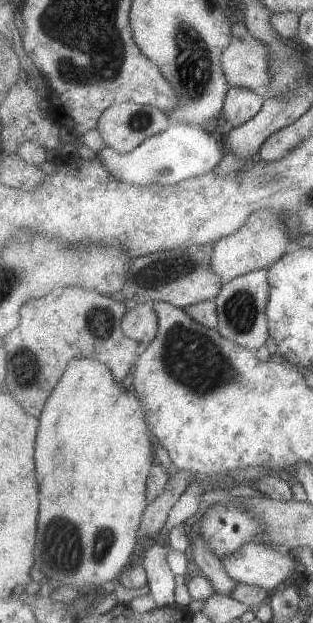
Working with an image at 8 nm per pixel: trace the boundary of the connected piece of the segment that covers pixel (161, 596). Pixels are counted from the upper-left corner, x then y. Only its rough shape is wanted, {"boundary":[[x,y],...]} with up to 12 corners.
{"boundary":[[166,541],[140,559],[159,607],[175,604],[177,583]]}

